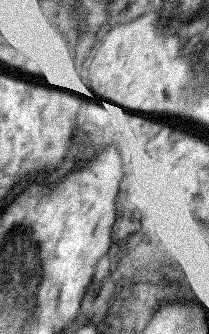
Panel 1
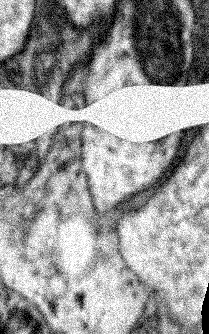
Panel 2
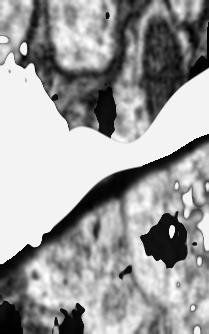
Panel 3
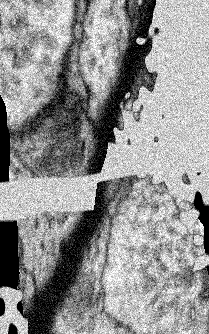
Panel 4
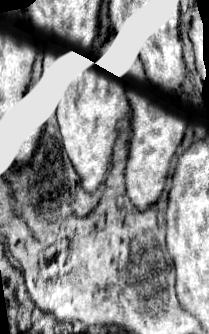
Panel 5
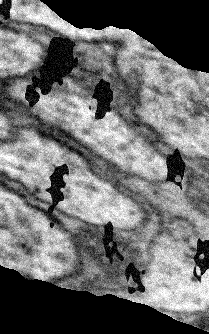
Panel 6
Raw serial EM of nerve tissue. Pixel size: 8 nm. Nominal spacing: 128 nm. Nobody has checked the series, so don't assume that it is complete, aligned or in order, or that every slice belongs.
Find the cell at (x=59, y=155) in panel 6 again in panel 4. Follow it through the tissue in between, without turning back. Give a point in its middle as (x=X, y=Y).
(x=105, y=56)

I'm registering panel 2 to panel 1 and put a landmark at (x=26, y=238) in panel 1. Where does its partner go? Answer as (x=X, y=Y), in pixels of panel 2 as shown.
(x=156, y=63)

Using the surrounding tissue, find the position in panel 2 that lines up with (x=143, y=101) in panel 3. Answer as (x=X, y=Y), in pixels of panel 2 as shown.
(x=136, y=68)

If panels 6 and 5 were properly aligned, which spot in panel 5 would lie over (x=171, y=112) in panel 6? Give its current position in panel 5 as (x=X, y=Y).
(x=200, y=190)

